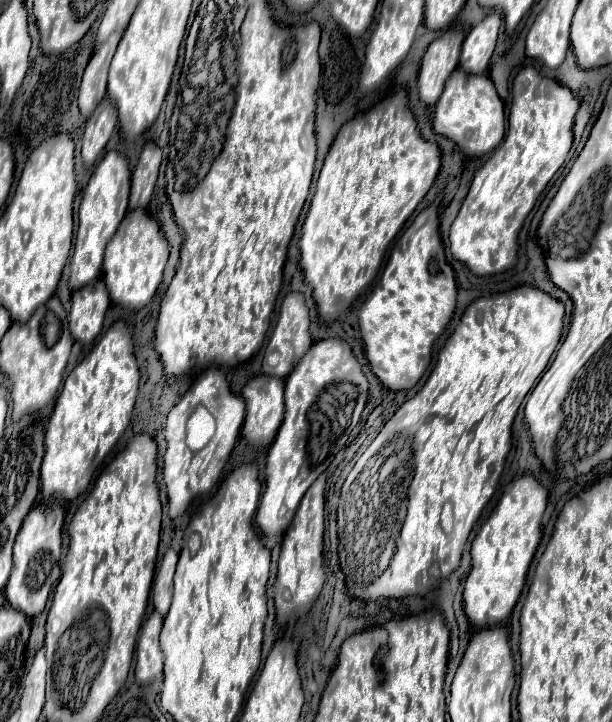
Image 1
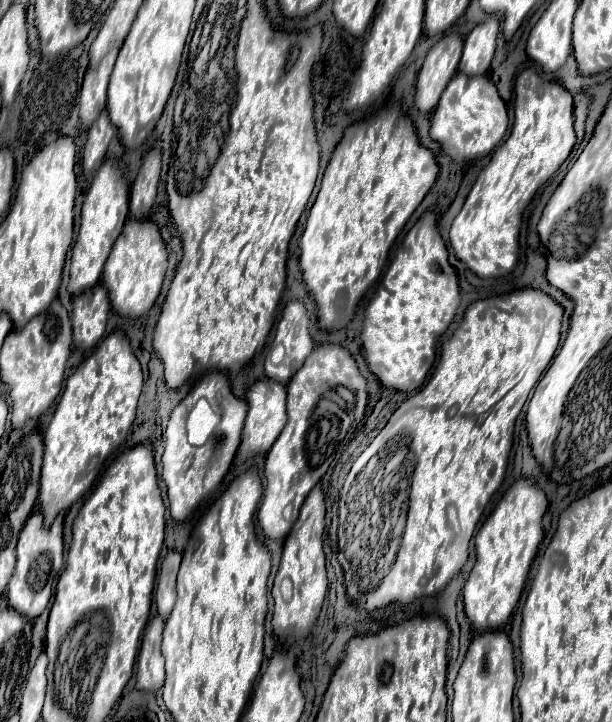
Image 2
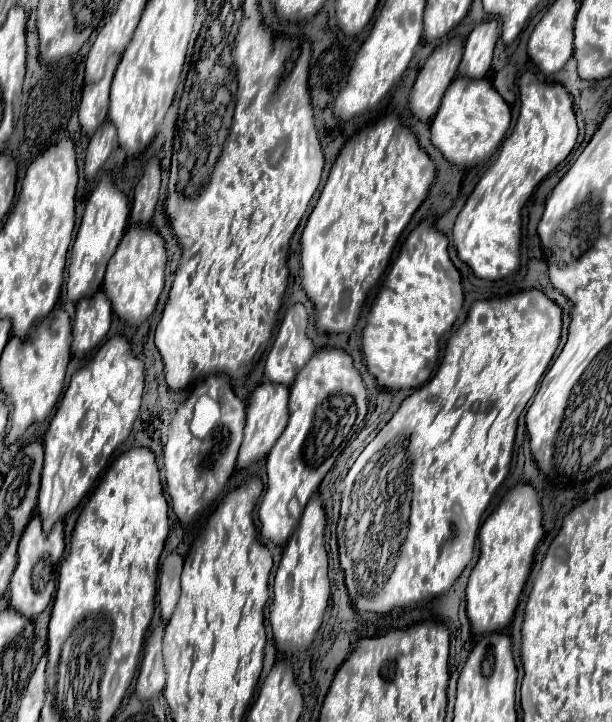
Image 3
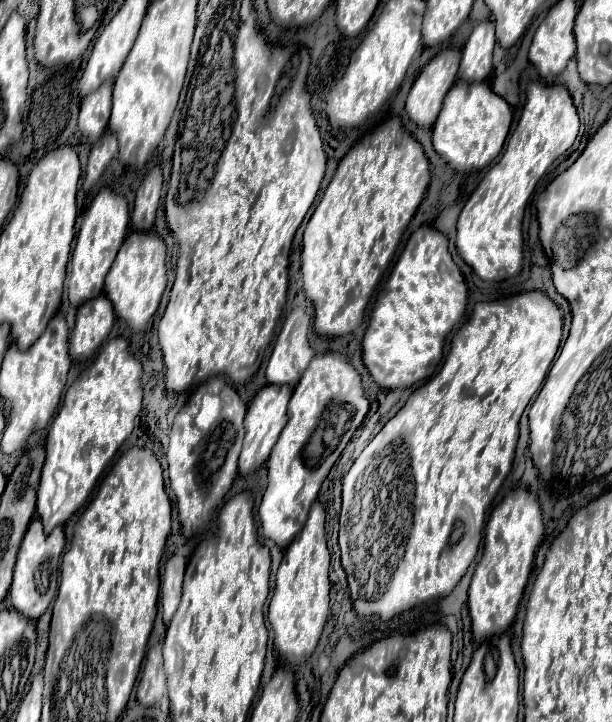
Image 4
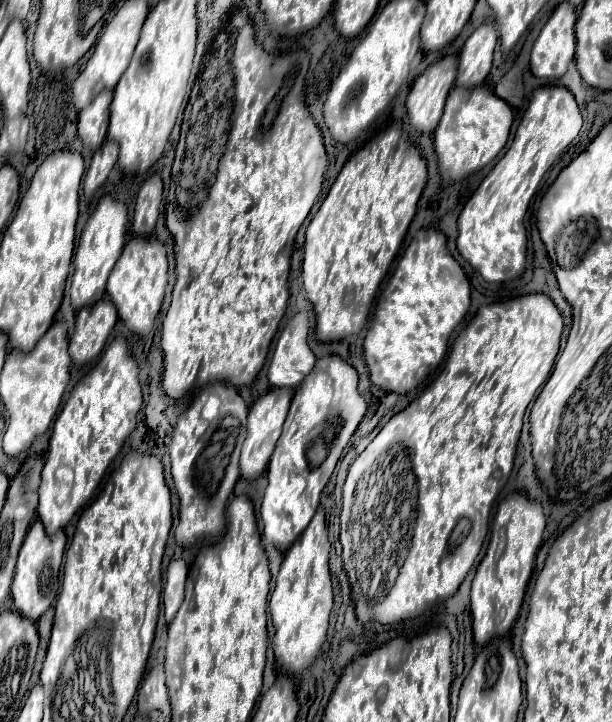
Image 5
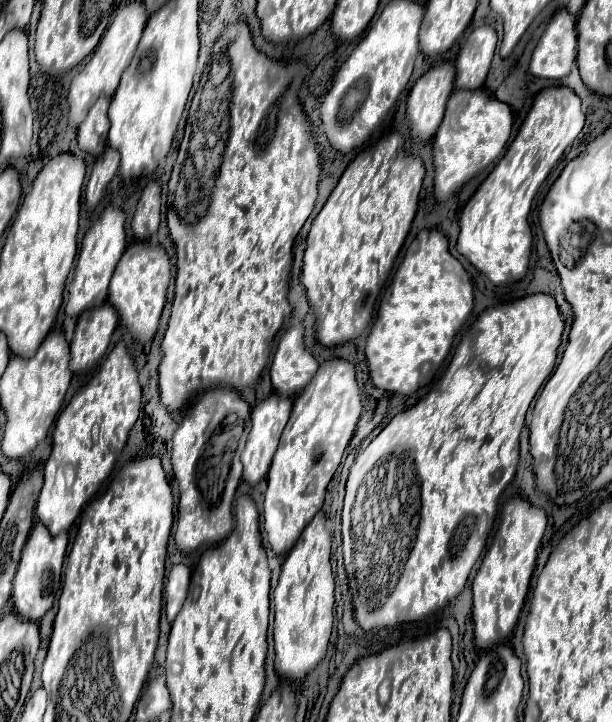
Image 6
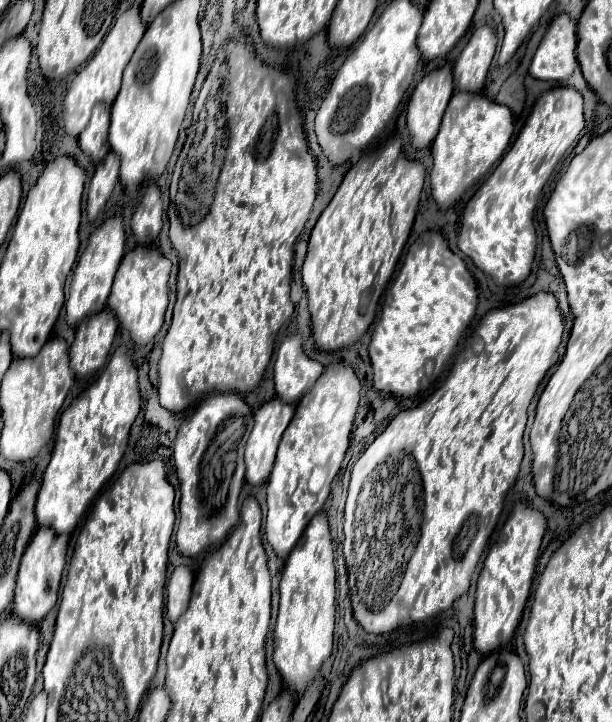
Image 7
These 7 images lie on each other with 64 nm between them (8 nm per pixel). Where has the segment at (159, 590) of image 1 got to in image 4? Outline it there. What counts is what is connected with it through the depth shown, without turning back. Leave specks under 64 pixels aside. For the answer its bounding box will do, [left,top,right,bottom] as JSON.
[160,554,186,624]

